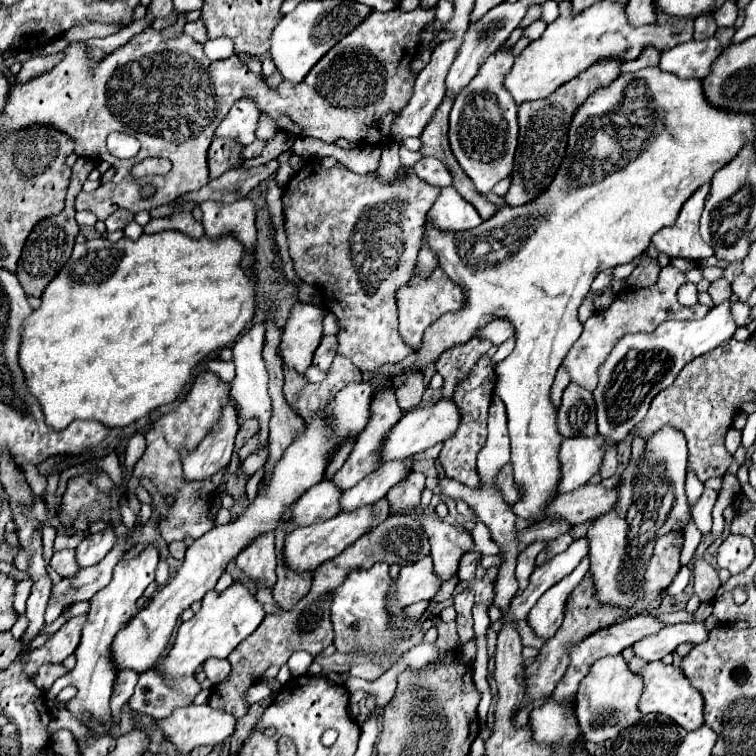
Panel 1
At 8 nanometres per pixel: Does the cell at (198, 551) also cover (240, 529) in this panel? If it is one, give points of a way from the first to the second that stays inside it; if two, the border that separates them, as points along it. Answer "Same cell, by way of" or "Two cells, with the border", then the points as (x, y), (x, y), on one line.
Same cell, by way of (218, 536)

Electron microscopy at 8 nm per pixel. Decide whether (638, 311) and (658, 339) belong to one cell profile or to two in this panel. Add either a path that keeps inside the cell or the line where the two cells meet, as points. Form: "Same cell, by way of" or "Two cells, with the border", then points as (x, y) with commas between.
Two cells, with the border (606, 360), (608, 360), (615, 344), (623, 336), (632, 333), (652, 332), (659, 324), (667, 320), (698, 320), (704, 318), (707, 314)

